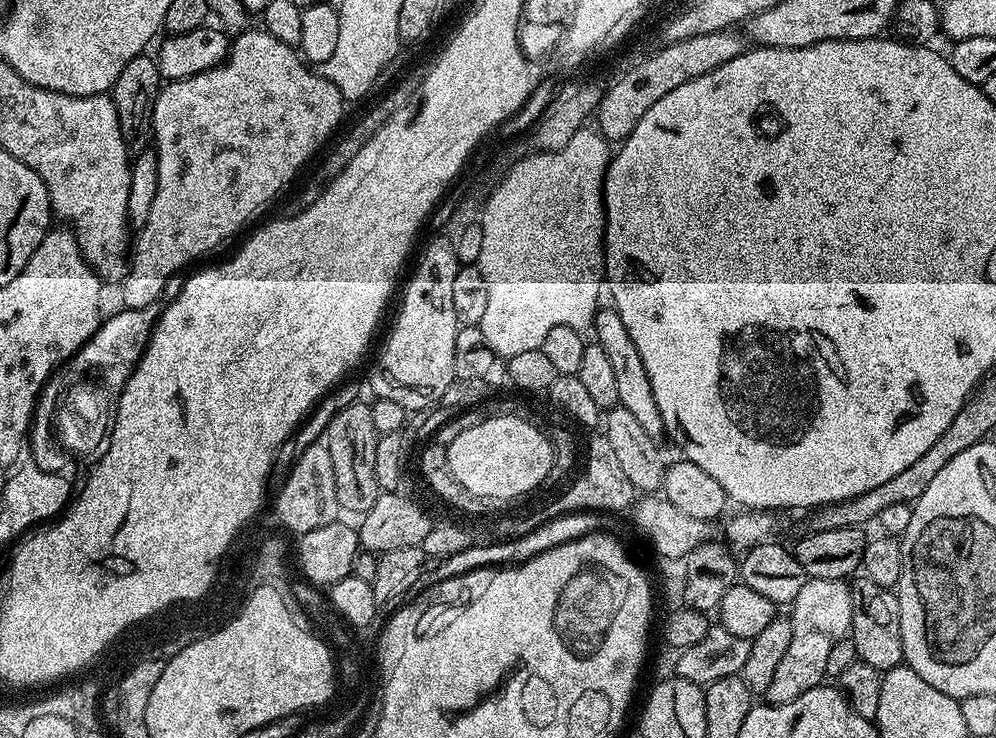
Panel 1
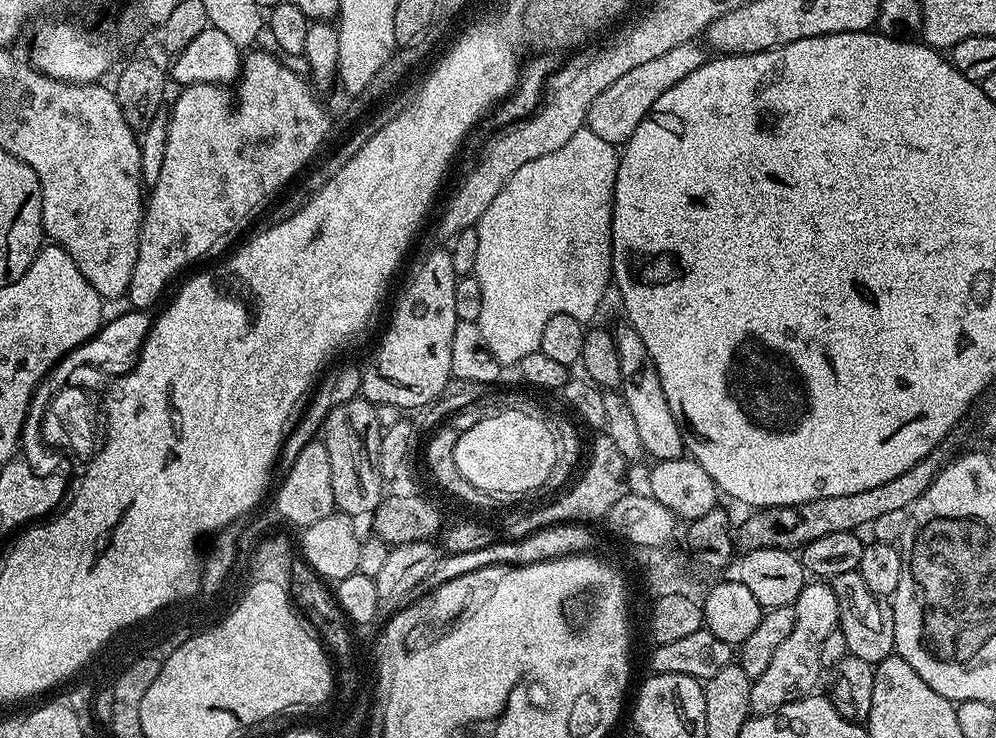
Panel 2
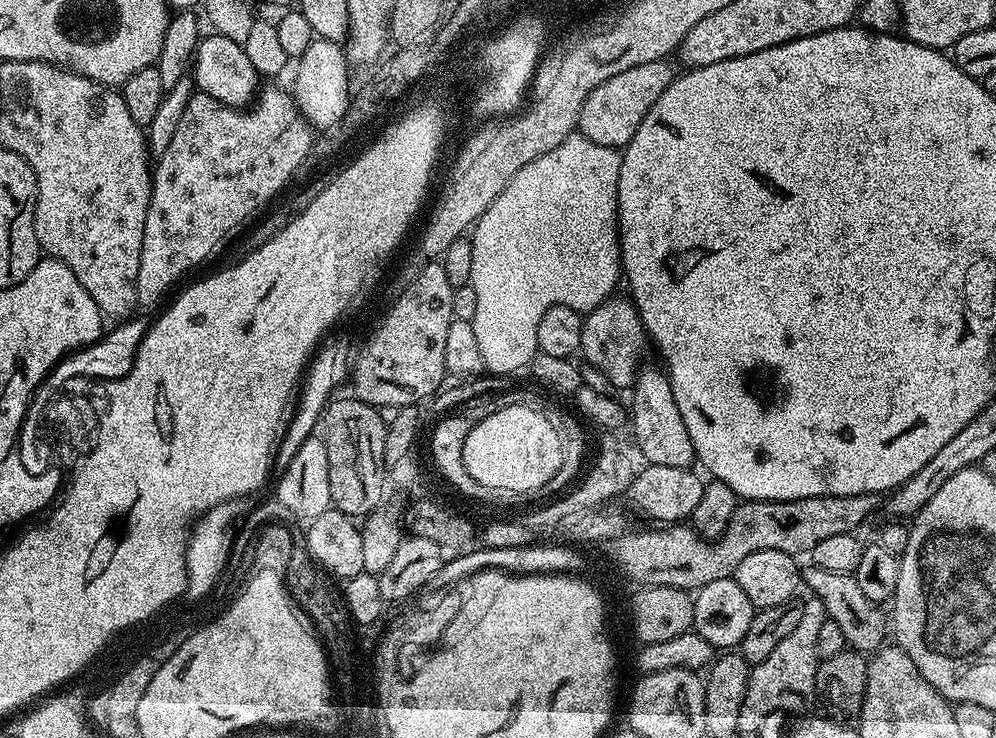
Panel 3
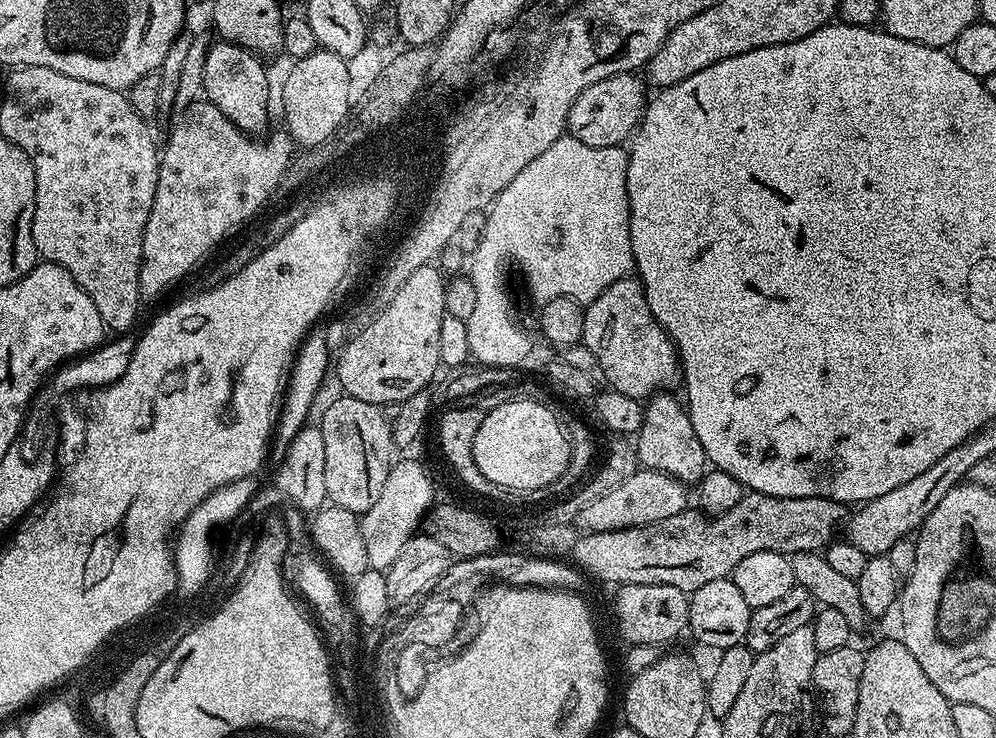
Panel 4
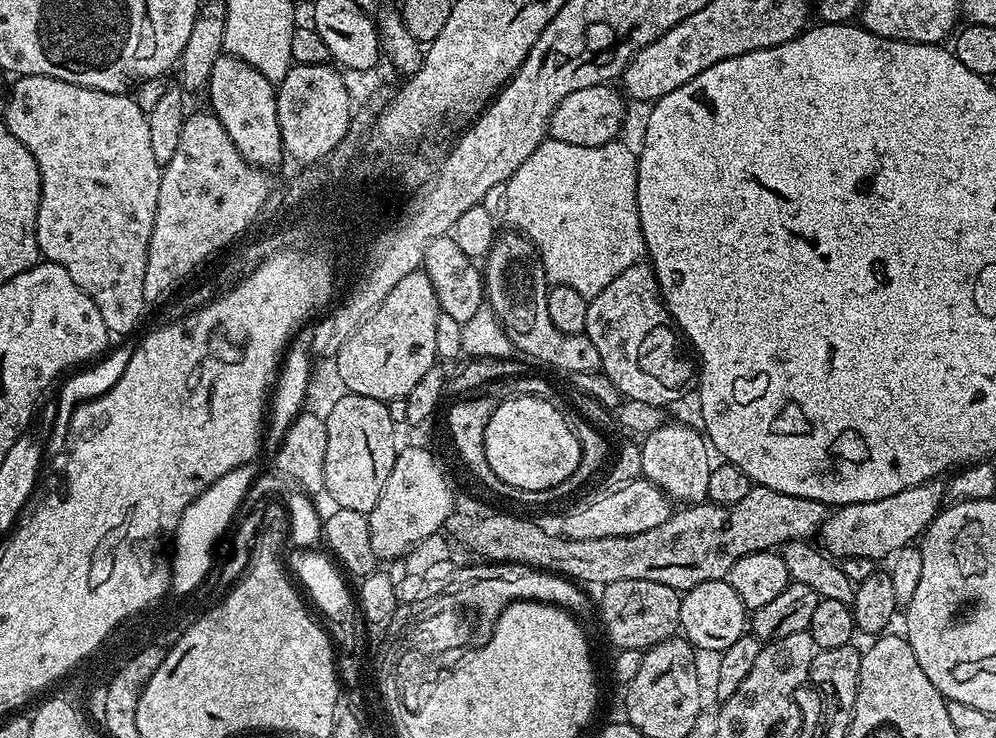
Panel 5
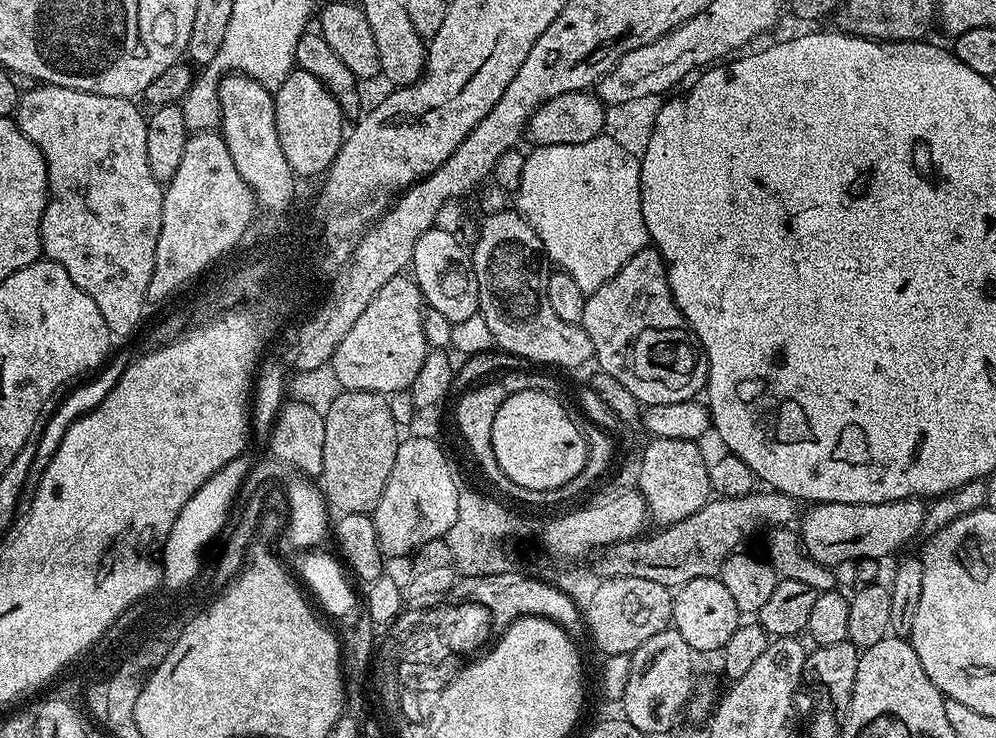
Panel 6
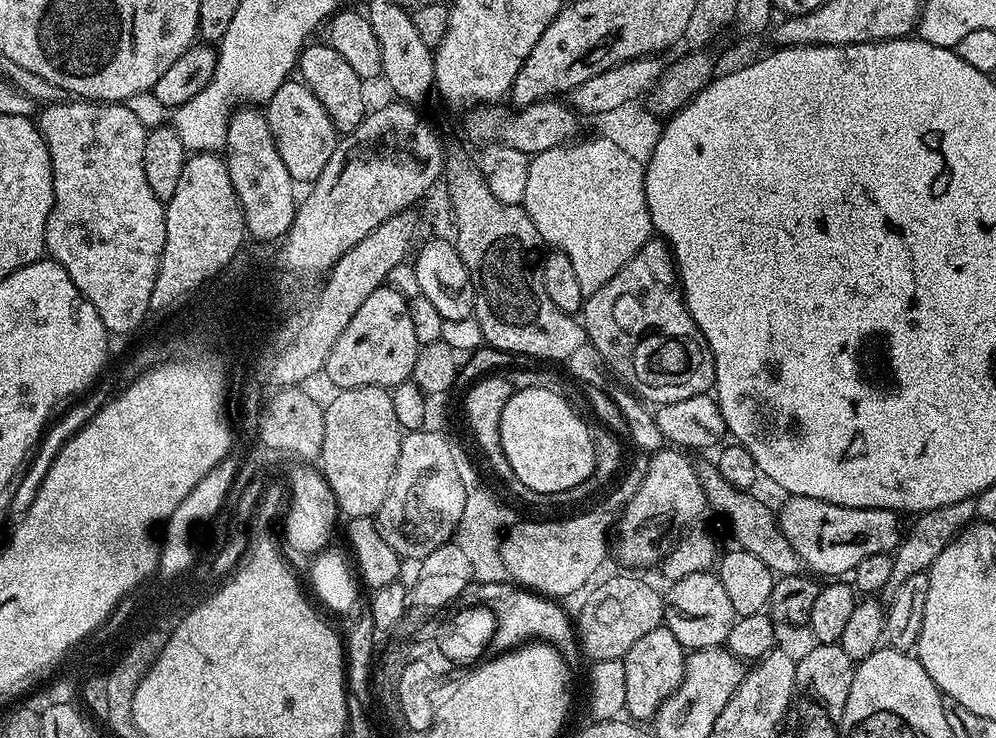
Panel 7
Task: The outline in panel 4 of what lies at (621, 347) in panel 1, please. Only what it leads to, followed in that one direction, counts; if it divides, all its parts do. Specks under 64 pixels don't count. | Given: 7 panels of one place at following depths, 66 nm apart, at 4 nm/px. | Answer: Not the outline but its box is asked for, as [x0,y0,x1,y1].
[634,390,709,486]

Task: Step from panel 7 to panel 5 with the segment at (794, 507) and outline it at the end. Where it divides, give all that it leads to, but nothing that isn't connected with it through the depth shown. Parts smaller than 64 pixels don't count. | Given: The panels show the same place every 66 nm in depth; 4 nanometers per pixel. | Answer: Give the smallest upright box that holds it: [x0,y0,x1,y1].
[818,478,945,562]

